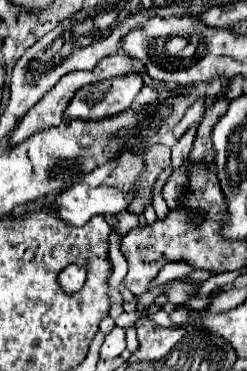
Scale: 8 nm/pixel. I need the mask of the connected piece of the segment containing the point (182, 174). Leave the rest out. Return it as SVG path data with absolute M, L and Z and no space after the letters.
M182 164L180 168L176 168L176 170L172 172L172 176L168 178L164 190L162 190L162 196L164 196L166 202L168 202L168 208L178 208L178 206L180 206L180 198L182 198L184 186L188 184L186 170L188 170L188 164Z

